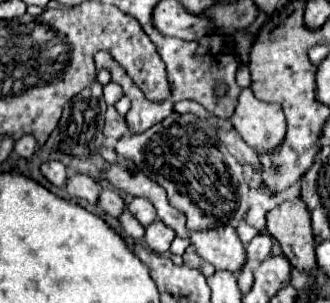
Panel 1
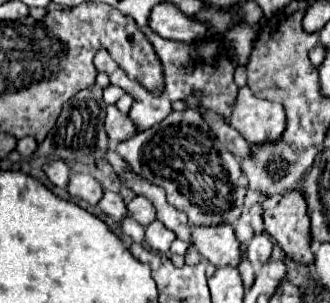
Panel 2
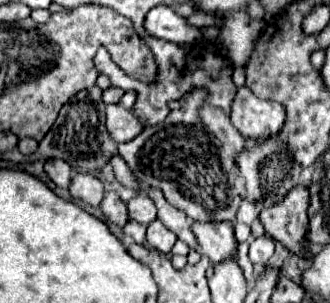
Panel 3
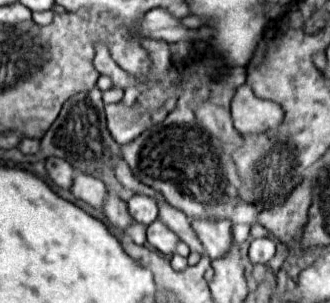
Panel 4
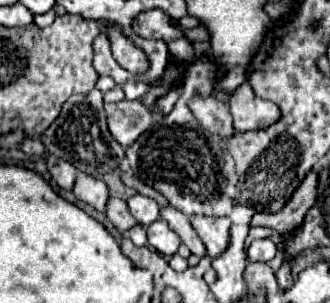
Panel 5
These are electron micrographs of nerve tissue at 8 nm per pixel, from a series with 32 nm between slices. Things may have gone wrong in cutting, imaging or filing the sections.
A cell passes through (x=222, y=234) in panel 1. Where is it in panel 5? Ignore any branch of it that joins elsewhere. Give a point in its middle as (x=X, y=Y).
(x=215, y=231)

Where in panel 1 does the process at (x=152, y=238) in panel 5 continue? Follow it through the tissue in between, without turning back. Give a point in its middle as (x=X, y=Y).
(x=159, y=237)

